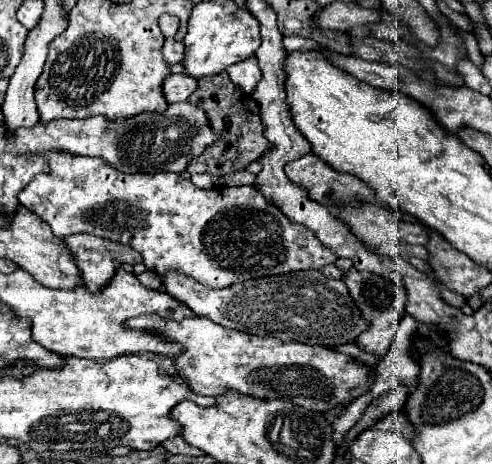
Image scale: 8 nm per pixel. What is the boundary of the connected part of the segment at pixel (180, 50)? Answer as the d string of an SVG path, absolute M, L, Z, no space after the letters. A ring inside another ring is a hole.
M165 38L165 46L163 46L163 58L169 64L179 64L183 62L185 56L185 44L177 42L174 38Z

